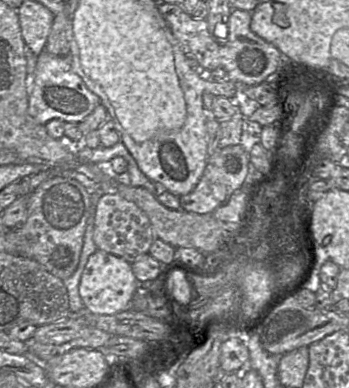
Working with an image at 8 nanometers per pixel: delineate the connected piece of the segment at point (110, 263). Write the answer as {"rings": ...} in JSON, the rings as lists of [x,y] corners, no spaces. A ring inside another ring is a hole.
{"rings":[[[98,249],[88,259],[79,283],[79,294],[84,308],[91,313],[109,315],[129,308],[140,283],[125,259]]]}

